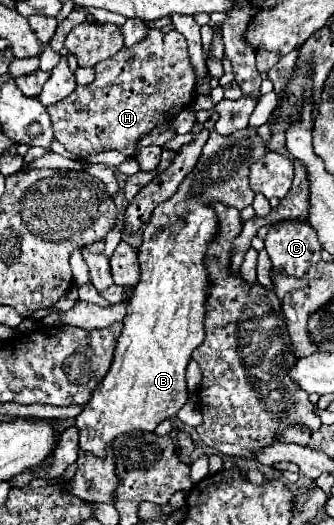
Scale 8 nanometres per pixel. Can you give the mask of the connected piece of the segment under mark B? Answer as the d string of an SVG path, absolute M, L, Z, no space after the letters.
M244 128L234 132L232 136L220 136L218 132L212 132L204 152L196 164L196 168L184 178L178 192L154 208L142 236L142 246L138 250L142 280L134 290L134 296L130 300L126 318L124 318L124 330L118 338L114 362L102 380L100 388L94 390L92 400L84 406L82 414L76 418L76 428L80 428L80 448L86 452L92 452L96 456L104 456L106 444L114 440L114 436L128 432L132 428L140 430L154 430L158 422L176 416L176 412L186 404L188 390L186 390L186 366L190 362L190 354L198 344L204 340L204 306L208 296L208 270L204 268L206 248L216 238L218 222L214 210L206 202L222 202L226 206L234 206L238 210L246 208L254 200L254 192L248 186L248 166L258 162L264 156L266 148L262 138L256 134L256 130Z

